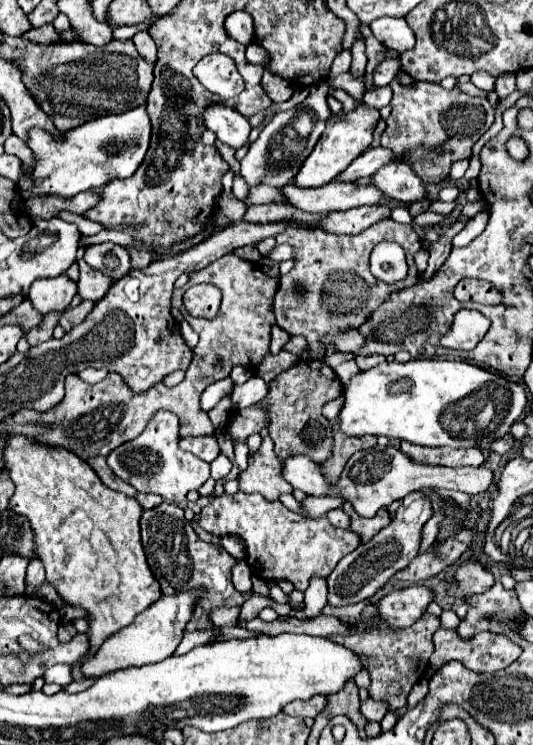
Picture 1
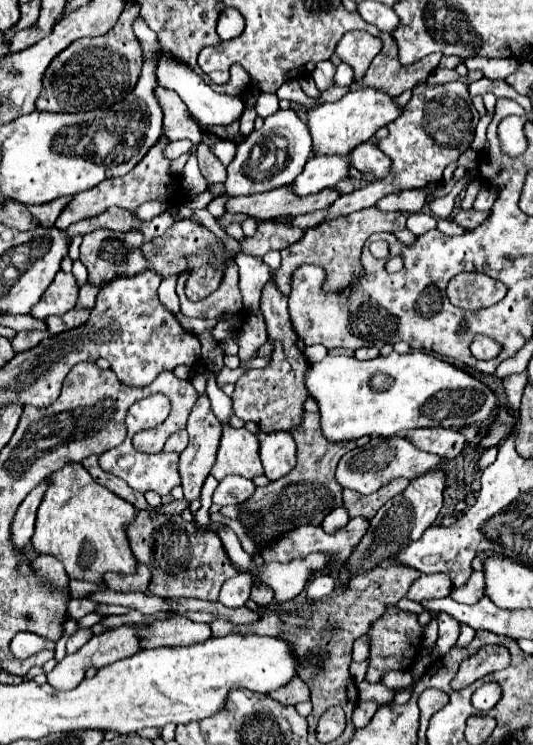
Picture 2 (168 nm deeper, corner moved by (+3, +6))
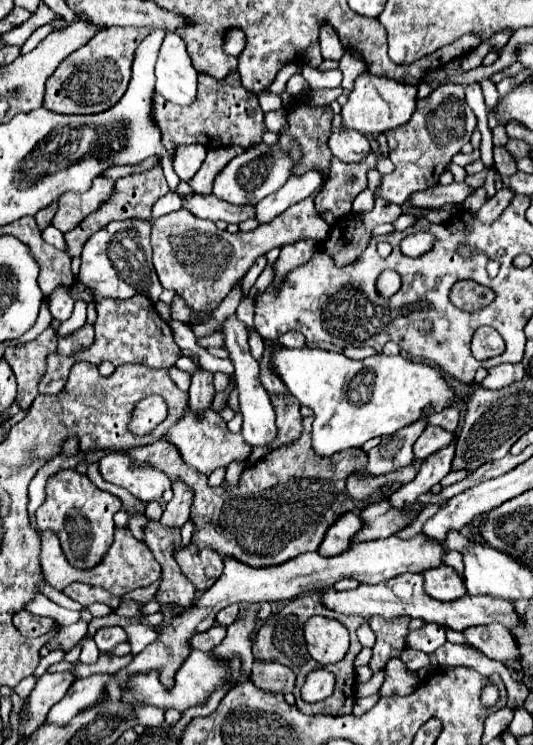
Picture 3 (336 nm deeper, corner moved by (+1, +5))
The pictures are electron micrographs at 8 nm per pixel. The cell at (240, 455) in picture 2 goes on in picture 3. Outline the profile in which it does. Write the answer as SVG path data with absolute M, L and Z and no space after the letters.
M187 406L183 416L171 426L171 430L167 430L163 440L173 444L179 450L179 454L183 456L183 460L203 474L211 474L219 466L229 466L229 462L233 462L233 460L245 460L251 454L251 446L245 444L243 436L229 432L225 420L213 408L207 408L199 416L197 412L193 412Z

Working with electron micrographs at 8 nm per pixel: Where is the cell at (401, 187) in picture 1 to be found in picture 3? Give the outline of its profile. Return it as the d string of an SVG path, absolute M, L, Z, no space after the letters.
M333 130L331 138L329 138L329 148L333 152L335 158L343 160L343 162L357 162L363 160L367 156L367 152L371 150L369 140L355 132L355 130Z

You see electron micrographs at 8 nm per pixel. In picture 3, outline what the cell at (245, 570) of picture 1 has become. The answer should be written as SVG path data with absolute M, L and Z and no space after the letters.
M231 604L227 608L223 608L219 614L217 614L217 624L223 624L223 626L229 626L231 622L235 622L239 614L239 606L237 604Z

